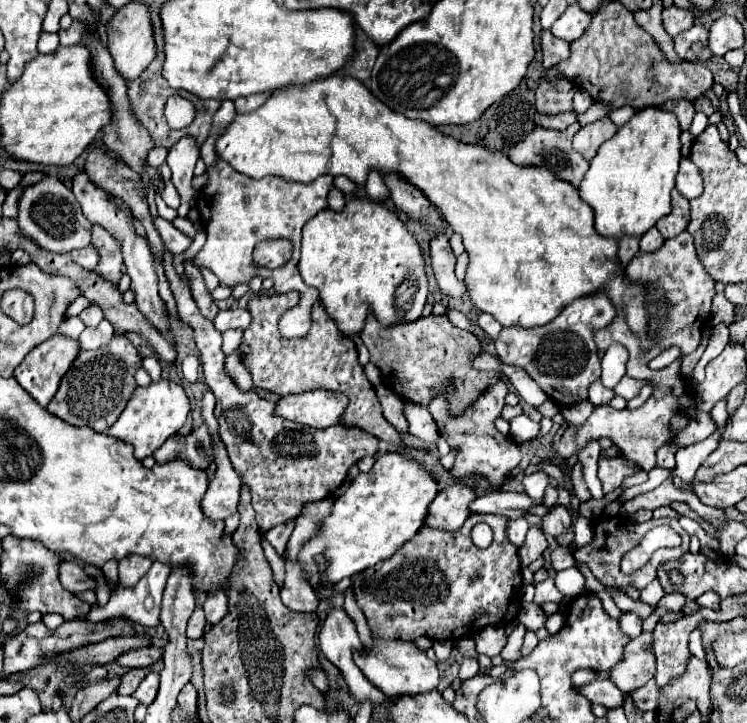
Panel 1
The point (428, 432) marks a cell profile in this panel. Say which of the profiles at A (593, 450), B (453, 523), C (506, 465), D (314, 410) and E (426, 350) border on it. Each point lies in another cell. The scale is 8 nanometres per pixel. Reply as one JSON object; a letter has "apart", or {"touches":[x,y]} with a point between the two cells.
{"A":"apart","B":"apart","C":{"touches":[434,420]},"D":"apart","E":{"touches":[415,403]}}

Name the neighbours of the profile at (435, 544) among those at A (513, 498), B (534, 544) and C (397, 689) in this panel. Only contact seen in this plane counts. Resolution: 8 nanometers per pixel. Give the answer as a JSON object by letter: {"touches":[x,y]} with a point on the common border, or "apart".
{"A":{"touches":[491,514]},"B":{"touches":[519,558]},"C":{"touches":[391,638]}}

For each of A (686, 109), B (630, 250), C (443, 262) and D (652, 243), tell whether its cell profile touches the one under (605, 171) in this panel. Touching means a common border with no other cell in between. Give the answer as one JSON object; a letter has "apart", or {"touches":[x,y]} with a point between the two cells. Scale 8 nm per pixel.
{"A":{"touches":[671,113]},"B":{"touches":[629,236]},"C":"apart","D":{"touches":[646,231]}}

